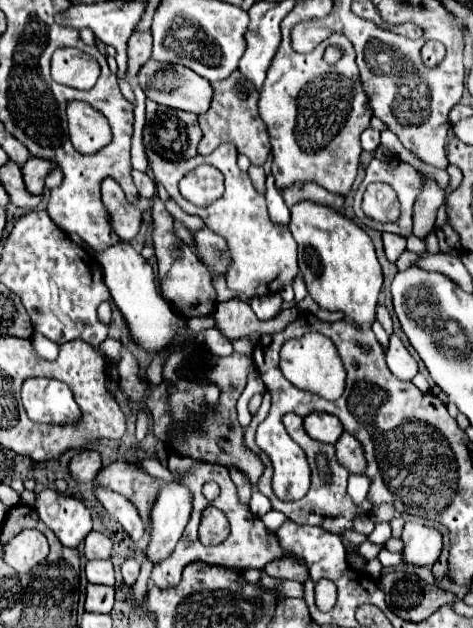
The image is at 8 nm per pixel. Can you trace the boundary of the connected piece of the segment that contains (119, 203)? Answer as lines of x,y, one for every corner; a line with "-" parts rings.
105,179
101,183
101,199
109,213
111,229
123,241
133,239
141,225
141,211
125,199
123,189
119,187
119,183
115,179

